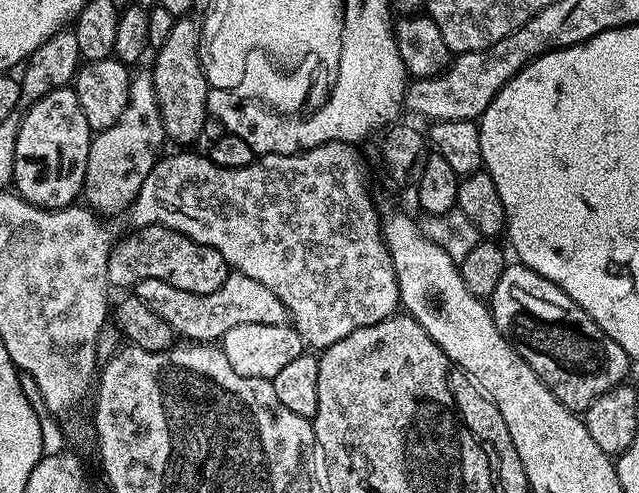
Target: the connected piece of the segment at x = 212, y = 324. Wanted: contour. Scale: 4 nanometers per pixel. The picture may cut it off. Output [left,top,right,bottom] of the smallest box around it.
[133,270,289,342]

